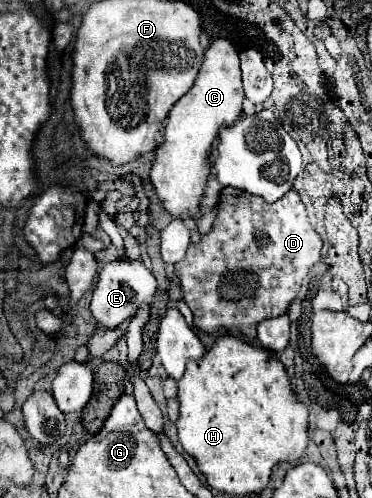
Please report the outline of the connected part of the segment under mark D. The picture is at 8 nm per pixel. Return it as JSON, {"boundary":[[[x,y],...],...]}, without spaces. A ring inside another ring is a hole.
{"boundary":[[[225,187],[219,197],[213,231],[203,235],[197,245],[189,245],[185,259],[175,265],[185,303],[193,313],[195,327],[205,333],[225,329],[231,333],[241,333],[245,339],[253,341],[255,329],[263,319],[287,313],[291,301],[301,287],[301,281],[305,279],[309,269],[321,259],[321,247],[323,241],[319,233],[309,225],[305,205],[301,203],[295,189],[291,189],[277,203],[269,205],[257,195]]]}

